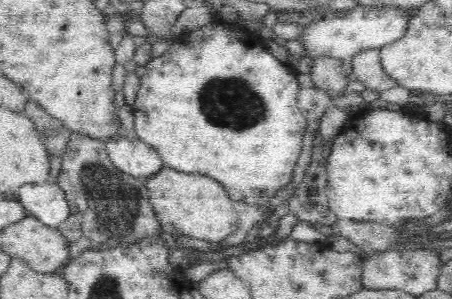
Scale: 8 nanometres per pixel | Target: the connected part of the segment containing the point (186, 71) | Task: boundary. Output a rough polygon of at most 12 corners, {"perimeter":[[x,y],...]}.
{"perimeter":[[241,25],[148,62],[134,132],[164,167],[268,205],[307,116]]}

